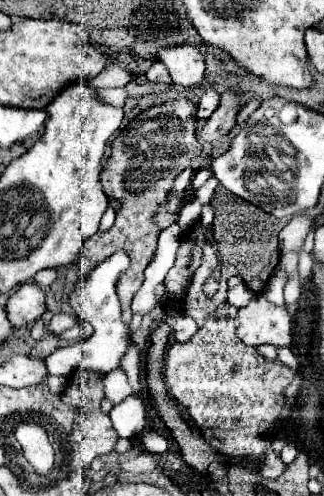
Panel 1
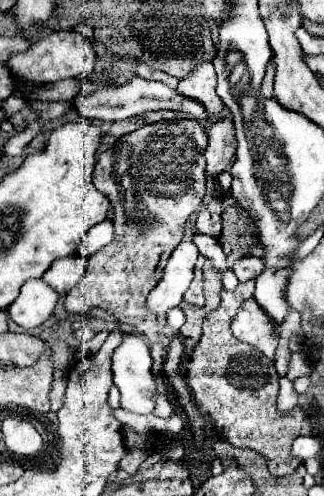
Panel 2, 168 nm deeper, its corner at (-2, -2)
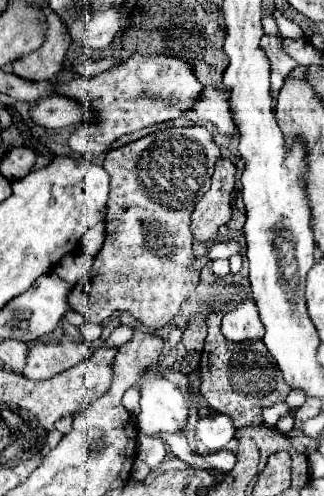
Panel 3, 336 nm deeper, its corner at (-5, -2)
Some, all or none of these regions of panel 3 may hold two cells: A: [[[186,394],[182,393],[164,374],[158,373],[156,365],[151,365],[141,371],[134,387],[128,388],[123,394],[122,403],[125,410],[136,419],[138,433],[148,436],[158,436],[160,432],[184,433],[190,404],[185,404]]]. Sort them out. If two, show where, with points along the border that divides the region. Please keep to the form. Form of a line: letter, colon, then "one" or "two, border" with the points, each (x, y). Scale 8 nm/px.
A: two, border (135, 386), (139, 394), (139, 411), (136, 418)

